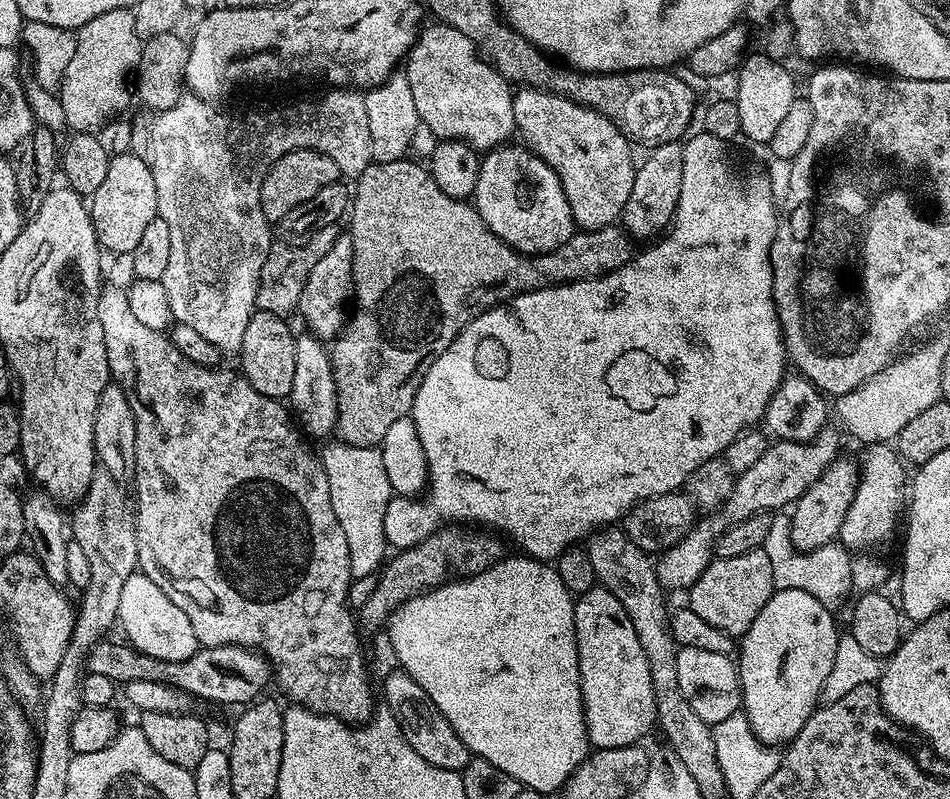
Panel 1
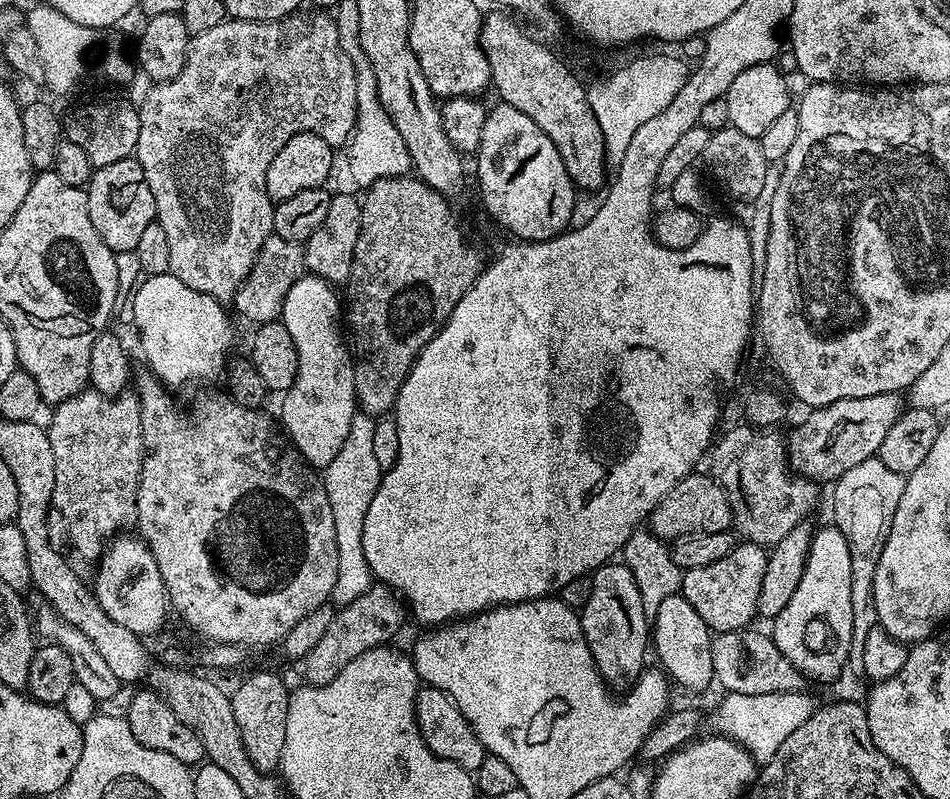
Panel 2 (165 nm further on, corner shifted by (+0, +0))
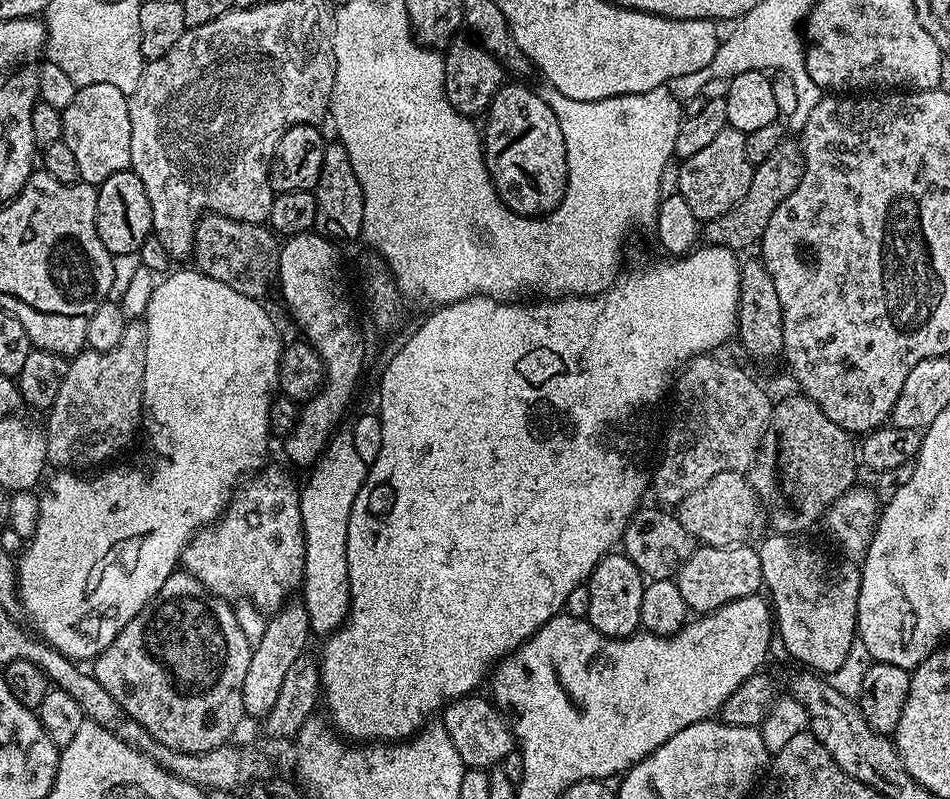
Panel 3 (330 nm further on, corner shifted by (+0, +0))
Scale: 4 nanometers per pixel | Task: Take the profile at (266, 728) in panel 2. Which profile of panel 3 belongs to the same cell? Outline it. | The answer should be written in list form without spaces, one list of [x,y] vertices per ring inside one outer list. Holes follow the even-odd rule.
[[[287,603],[267,617],[262,640],[253,647],[250,667],[246,670],[246,682],[242,682],[242,702],[249,717],[263,718],[268,715],[274,701],[278,699],[278,690],[282,690],[282,681],[285,680],[286,673],[300,656],[305,655],[304,647],[308,644],[308,636],[313,635],[310,618],[303,603],[292,603]]]

